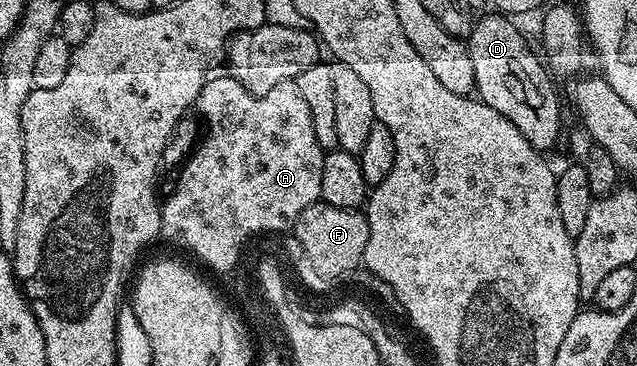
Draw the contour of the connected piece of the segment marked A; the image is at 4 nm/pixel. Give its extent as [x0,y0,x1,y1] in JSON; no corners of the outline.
[162,74,325,271]

